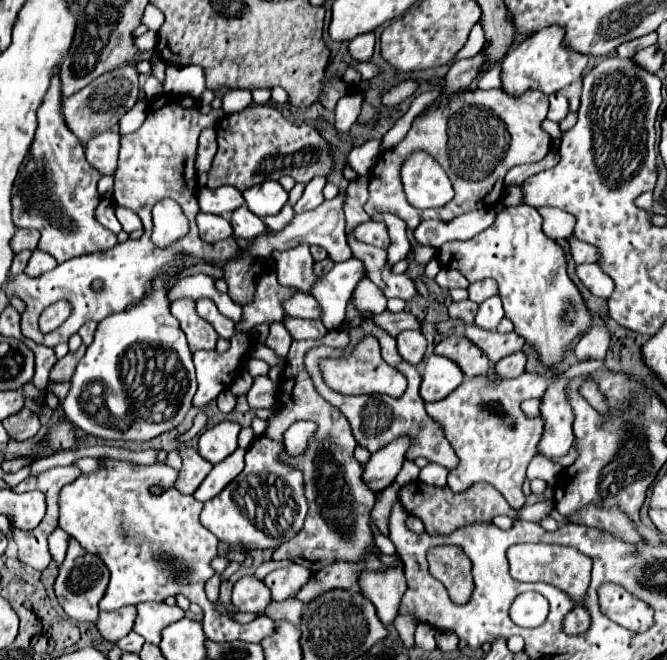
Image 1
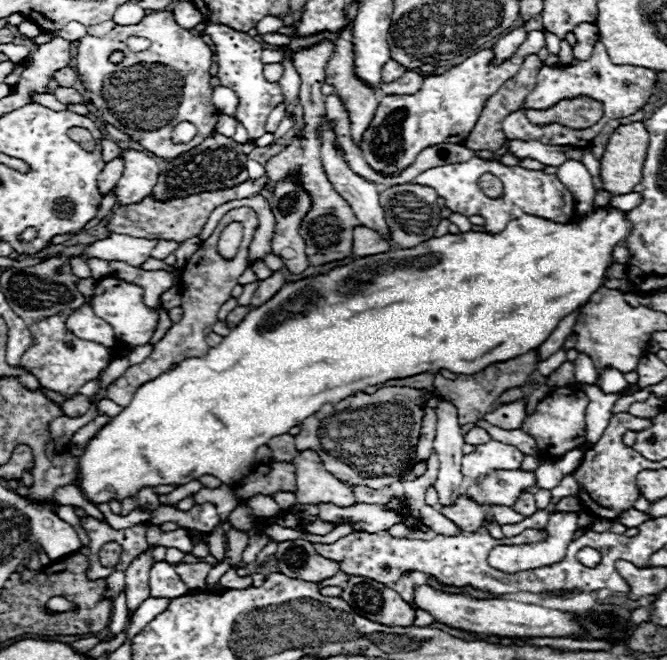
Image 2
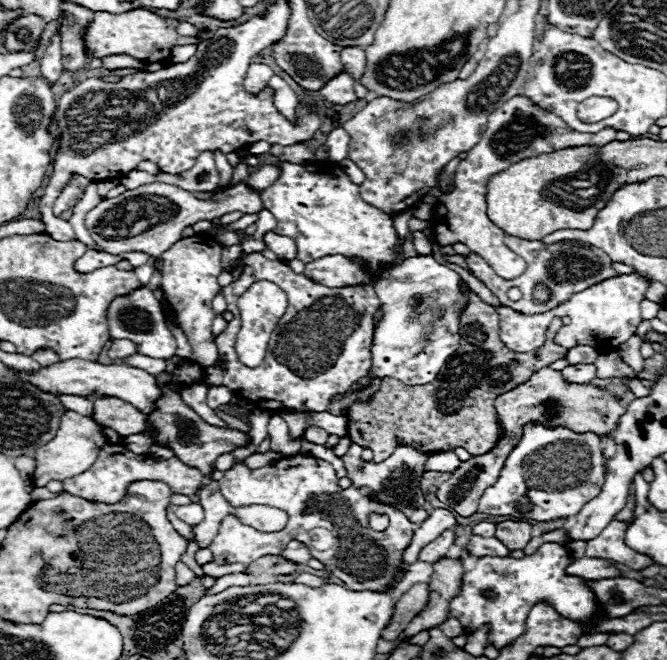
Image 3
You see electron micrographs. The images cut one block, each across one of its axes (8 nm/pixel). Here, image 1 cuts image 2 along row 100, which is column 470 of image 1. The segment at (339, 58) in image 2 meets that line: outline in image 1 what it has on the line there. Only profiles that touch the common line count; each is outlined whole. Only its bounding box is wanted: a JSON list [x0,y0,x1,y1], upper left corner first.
[434,334,488,378]

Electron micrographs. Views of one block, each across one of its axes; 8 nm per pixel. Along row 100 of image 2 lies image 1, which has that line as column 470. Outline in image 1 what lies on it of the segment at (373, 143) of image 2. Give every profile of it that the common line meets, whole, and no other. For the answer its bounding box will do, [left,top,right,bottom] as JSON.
[426,364,548,510]

